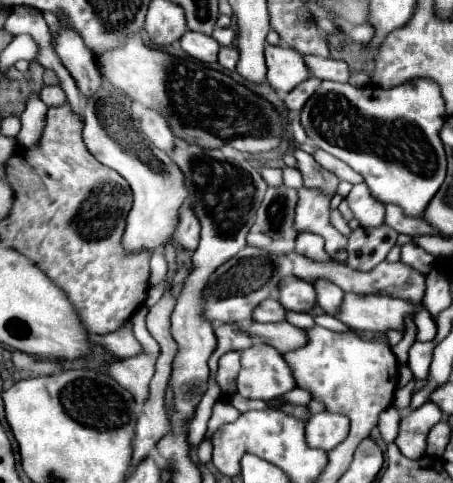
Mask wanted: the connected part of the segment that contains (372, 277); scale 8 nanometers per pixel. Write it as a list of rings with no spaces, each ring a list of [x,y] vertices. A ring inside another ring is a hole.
[[[286,252],[286,256],[294,264],[294,276],[306,280],[306,282],[316,282],[316,280],[330,280],[336,286],[340,286],[344,292],[356,292],[356,294],[384,294],[384,296],[394,296],[394,298],[404,298],[410,300],[412,304],[420,304],[424,296],[424,274],[414,272],[414,268],[398,262],[380,262],[374,270],[370,272],[358,272],[352,270],[346,264],[336,264],[336,262],[316,262],[310,260],[298,252]]]

